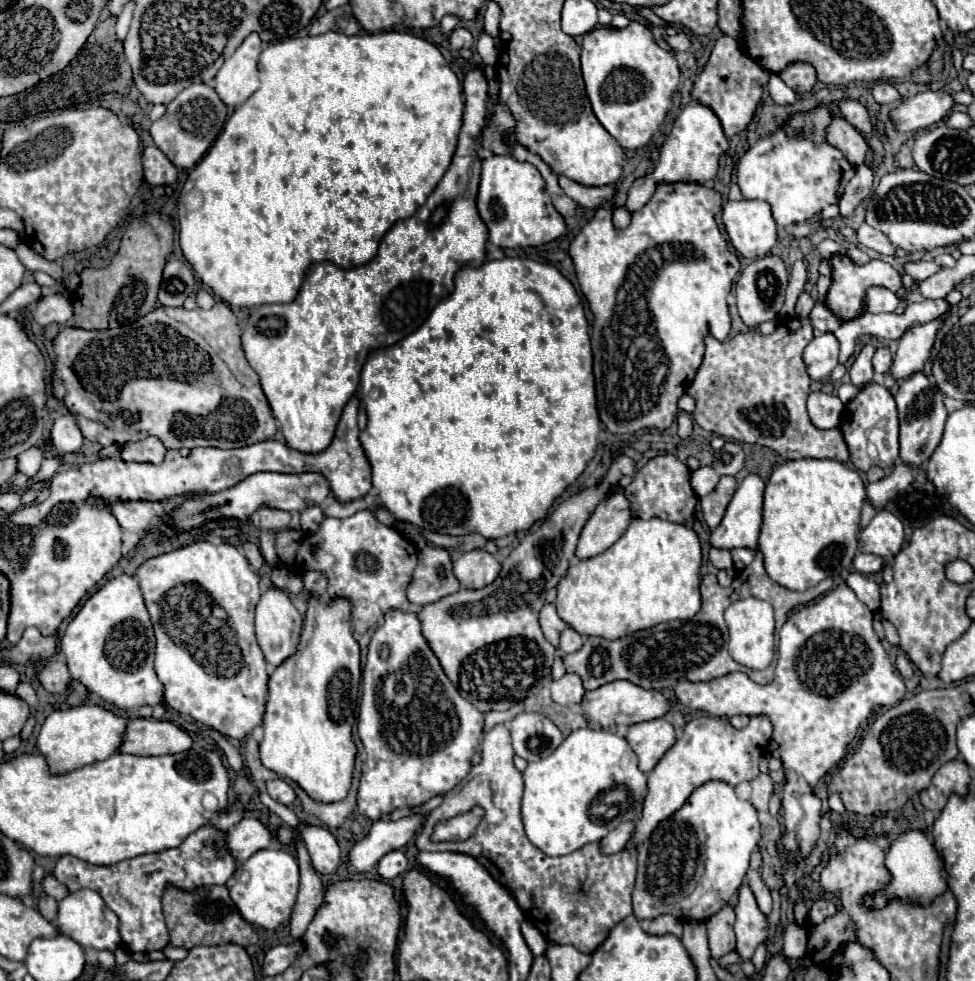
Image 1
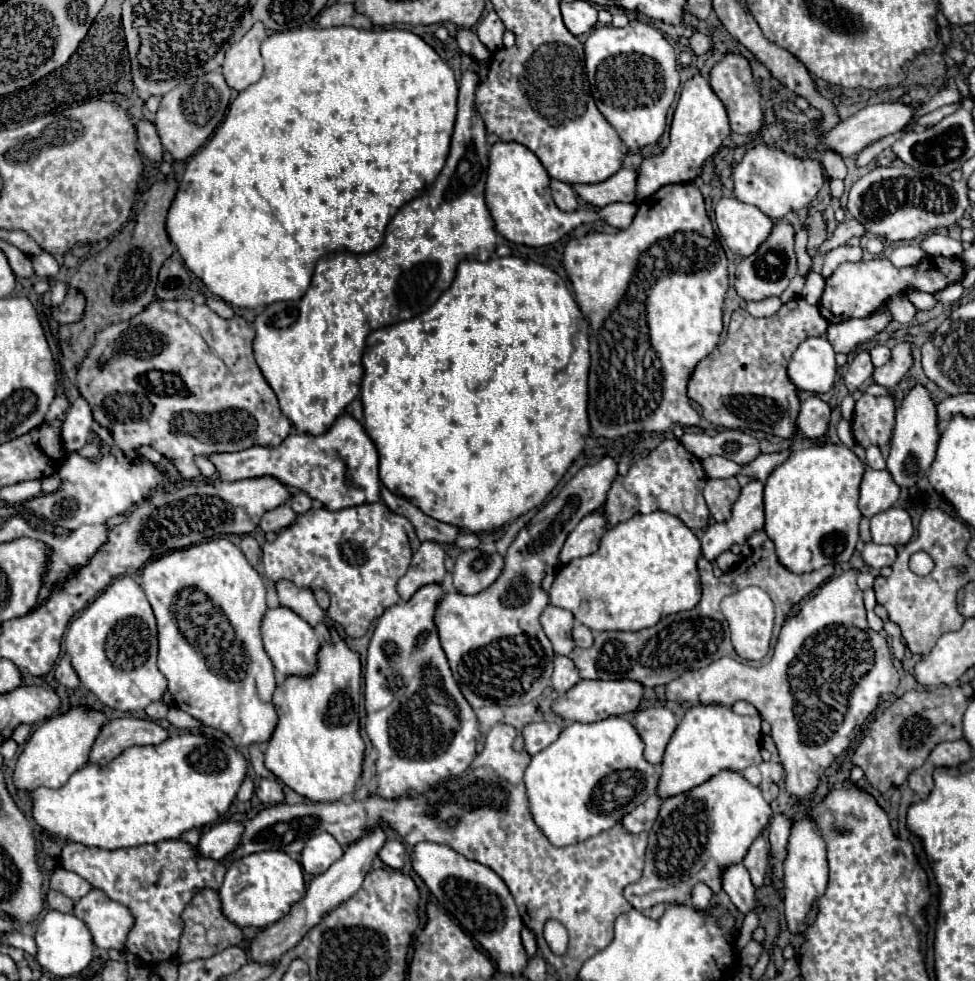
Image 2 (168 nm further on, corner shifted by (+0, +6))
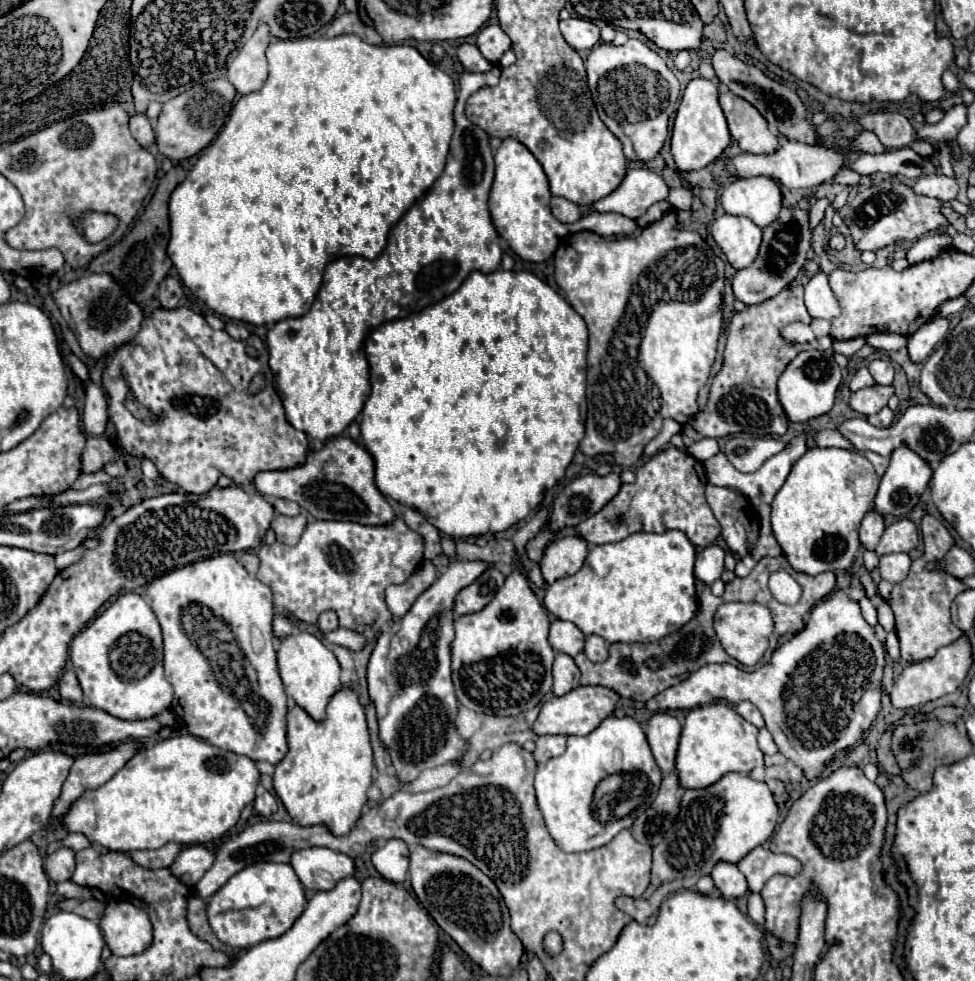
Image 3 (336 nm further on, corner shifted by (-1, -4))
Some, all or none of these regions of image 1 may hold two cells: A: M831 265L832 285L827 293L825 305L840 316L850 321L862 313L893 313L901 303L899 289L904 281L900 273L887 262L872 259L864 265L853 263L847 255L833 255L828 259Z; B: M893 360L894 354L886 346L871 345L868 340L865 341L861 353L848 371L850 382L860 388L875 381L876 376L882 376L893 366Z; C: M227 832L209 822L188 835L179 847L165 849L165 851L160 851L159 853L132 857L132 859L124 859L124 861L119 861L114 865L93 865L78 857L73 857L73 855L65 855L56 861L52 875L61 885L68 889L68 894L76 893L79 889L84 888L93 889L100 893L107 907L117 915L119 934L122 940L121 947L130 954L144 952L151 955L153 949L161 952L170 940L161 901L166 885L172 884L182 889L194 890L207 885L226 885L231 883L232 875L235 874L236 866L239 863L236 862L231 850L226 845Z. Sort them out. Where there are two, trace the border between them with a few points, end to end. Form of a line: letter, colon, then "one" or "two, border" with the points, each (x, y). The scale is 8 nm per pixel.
A: two, border (898, 292), (884, 286), (871, 285), (863, 295), (862, 312)
B: two, border (877, 345), (871, 360), (875, 376)
C: one

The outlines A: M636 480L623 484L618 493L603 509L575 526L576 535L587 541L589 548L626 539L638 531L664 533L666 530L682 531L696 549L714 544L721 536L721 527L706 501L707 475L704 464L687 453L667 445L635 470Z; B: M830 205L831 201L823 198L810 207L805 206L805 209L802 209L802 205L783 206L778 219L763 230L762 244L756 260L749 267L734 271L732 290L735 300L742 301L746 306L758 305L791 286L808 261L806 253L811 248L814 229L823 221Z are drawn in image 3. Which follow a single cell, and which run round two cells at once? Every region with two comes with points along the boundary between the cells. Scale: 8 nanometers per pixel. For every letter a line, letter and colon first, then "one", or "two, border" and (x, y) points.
A: one
B: two, border (808, 207), (808, 227), (813, 231)

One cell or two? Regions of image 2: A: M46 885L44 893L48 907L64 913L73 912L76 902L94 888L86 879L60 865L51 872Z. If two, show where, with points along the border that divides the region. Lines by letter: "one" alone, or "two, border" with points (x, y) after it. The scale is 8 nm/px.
A: two, border (47, 887), (67, 894), (75, 902)

